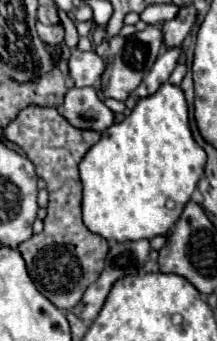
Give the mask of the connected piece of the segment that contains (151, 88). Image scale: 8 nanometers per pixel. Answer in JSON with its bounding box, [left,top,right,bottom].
[135,47,182,98]

